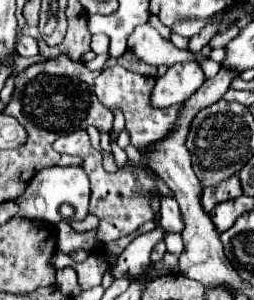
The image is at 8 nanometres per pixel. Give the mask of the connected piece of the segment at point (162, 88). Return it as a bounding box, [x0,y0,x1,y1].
[151,63,205,107]

